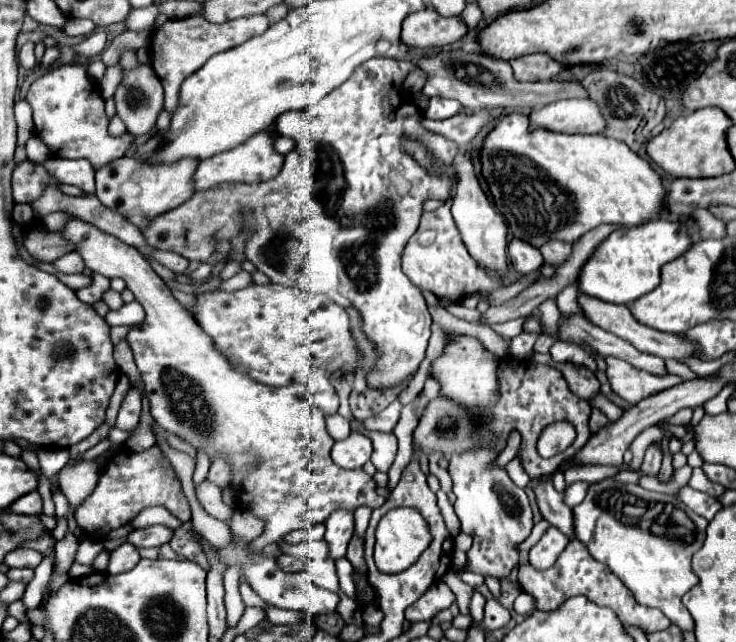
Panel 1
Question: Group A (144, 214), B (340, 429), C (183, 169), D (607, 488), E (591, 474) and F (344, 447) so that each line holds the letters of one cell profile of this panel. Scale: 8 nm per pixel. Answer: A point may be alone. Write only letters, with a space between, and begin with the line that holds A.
A C
B
D
E
F

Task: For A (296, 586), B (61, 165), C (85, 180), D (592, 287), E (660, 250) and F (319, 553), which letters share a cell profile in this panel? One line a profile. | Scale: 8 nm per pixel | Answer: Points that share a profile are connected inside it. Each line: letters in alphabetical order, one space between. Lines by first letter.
A
B C
D E
F

